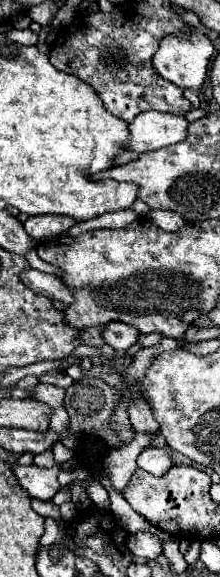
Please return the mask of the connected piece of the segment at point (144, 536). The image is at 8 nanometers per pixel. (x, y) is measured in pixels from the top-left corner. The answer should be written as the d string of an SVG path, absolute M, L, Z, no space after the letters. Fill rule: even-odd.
M134 533L128 537L128 549L136 557L146 557L146 559L156 559L162 553L162 545L152 537L152 533Z

